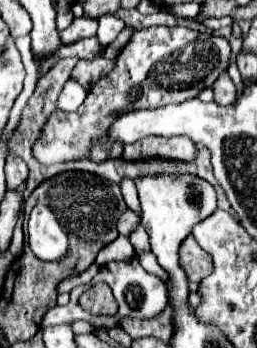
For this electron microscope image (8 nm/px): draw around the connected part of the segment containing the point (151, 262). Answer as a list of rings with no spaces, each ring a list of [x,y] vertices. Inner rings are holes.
[[[143,251],[143,253],[137,253],[137,257],[141,259],[139,263],[141,263],[141,267],[143,267],[143,269],[147,269],[149,273],[153,273],[153,275],[161,277],[161,279],[167,283],[167,273],[165,273],[165,271],[161,271],[161,267],[159,267],[159,263],[157,263],[155,255],[151,255],[151,251]]]

